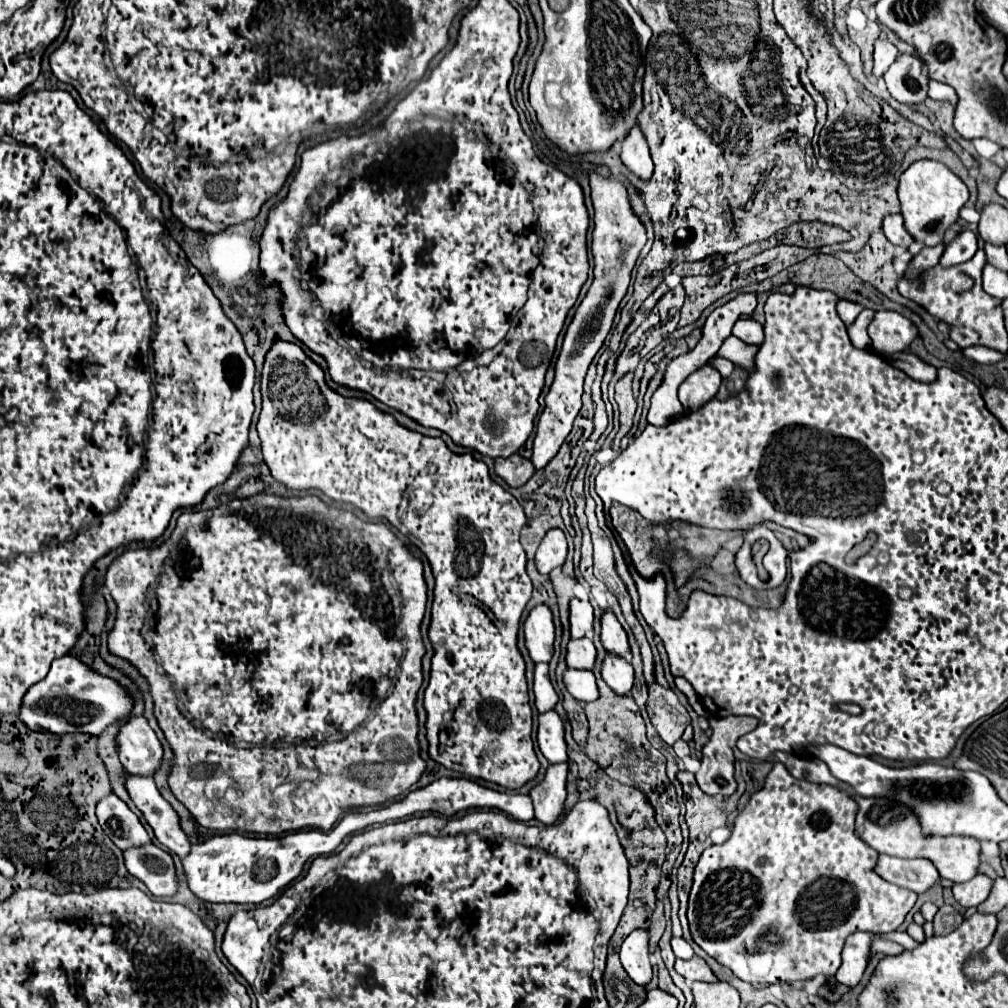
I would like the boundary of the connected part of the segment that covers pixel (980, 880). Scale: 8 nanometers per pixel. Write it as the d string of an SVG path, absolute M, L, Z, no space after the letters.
M977 874L977 876L975 876L973 880L969 880L969 882L955 884L955 886L953 886L953 896L955 896L955 900L957 900L963 908L979 906L979 904L989 896L991 884L993 884L991 878L987 878L987 876L983 876L983 874Z

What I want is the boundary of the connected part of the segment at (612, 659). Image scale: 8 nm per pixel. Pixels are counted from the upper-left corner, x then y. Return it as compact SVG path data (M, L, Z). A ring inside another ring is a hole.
M607 652L601 662L601 674L603 680L621 696L627 696L633 688L633 666L621 656Z

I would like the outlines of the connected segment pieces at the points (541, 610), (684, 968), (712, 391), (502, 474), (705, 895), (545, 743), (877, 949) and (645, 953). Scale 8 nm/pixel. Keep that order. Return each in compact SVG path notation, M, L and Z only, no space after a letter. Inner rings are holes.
M545 604L535 606L525 620L525 648L533 662L549 662L553 656L555 626Z
M693 956L689 960L675 960L675 972L681 974L685 980L701 980L701 982L717 982L711 968L705 964L703 958Z
M705 364L697 372L693 372L687 380L683 380L677 396L683 404L683 408L687 412L691 412L691 410L697 410L699 406L707 404L717 394L719 384L721 384L719 370L713 368L711 364Z
M513 454L513 456L505 458L505 460L503 458L495 460L495 474L499 478L503 478L509 486L519 488L535 474L535 468L533 468L531 460L521 458L519 454Z
M775 764L771 774L767 774L765 784L761 790L757 790L749 802L745 804L745 808L741 810L741 814L735 818L733 822L733 832L729 836L729 840L721 846L709 846L703 850L697 866L695 866L695 876L693 876L693 888L689 894L689 910L687 910L687 918L689 918L689 926L691 926L691 934L693 940L711 956L715 958L719 964L727 966L737 978L745 980L745 982L765 982L765 984L787 984L787 982L795 982L795 980L811 980L819 974L825 976L835 976L837 968L841 966L841 950L843 950L843 942L849 934L853 932L875 932L875 934L887 934L897 930L907 912L913 908L917 894L905 888L899 888L895 884L885 882L881 876L877 876L877 872L873 870L875 862L877 862L877 852L865 844L859 836L855 836L855 814L857 814L857 802L853 802L853 798L849 798L845 792L827 786L827 784L813 784L813 782L803 782L797 780L793 776L789 776L789 772L783 768L783 764ZM765 928L777 928L777 934L781 936L781 944L779 946L771 946L765 942L759 942L759 934L765 932Z
M549 710L545 714L539 714L539 734L537 734L537 744L543 756L551 762L567 762L567 746L563 740L565 728L563 720L555 710Z
M873 938L871 940L871 952L869 952L869 960L875 956L875 954L895 956L903 952L903 946L899 946L897 942L891 942L887 938Z
M635 930L621 944L621 964L635 984L647 986L651 980L649 932Z

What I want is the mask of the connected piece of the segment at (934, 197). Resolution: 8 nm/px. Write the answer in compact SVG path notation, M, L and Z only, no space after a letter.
M917 160L901 174L899 200L907 232L925 246L937 246L941 244L945 230L959 218L959 210L969 200L969 192L961 178L945 164L935 160Z

